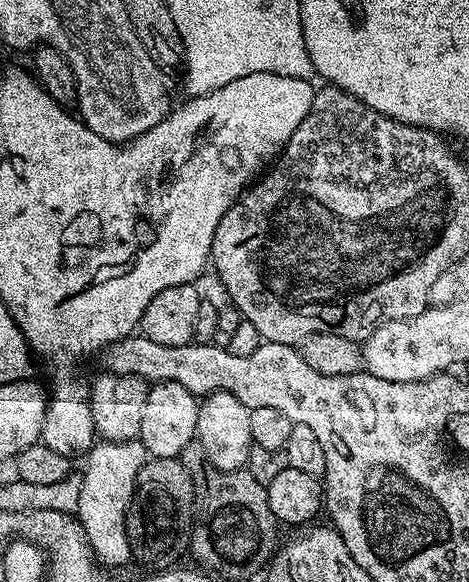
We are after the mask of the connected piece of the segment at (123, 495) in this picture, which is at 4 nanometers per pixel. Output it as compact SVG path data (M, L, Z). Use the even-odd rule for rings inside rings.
M100 440L86 454L87 466L81 469L80 507L77 514L83 524L87 544L100 566L123 565L132 560L131 545L127 542L127 513L135 494L137 475L149 454L143 442Z

